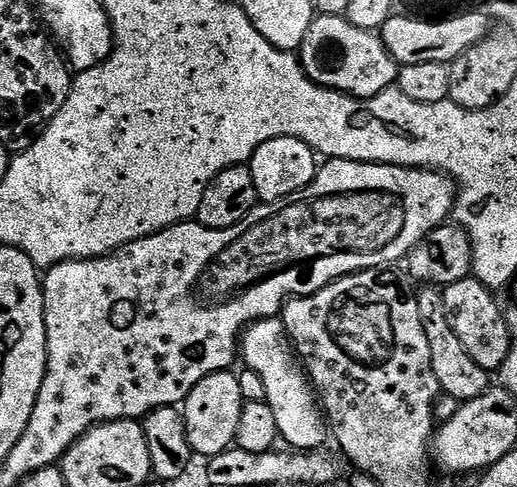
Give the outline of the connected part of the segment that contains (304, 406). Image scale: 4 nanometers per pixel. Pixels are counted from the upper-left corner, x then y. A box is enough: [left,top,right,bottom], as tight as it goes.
[239,317,331,452]

